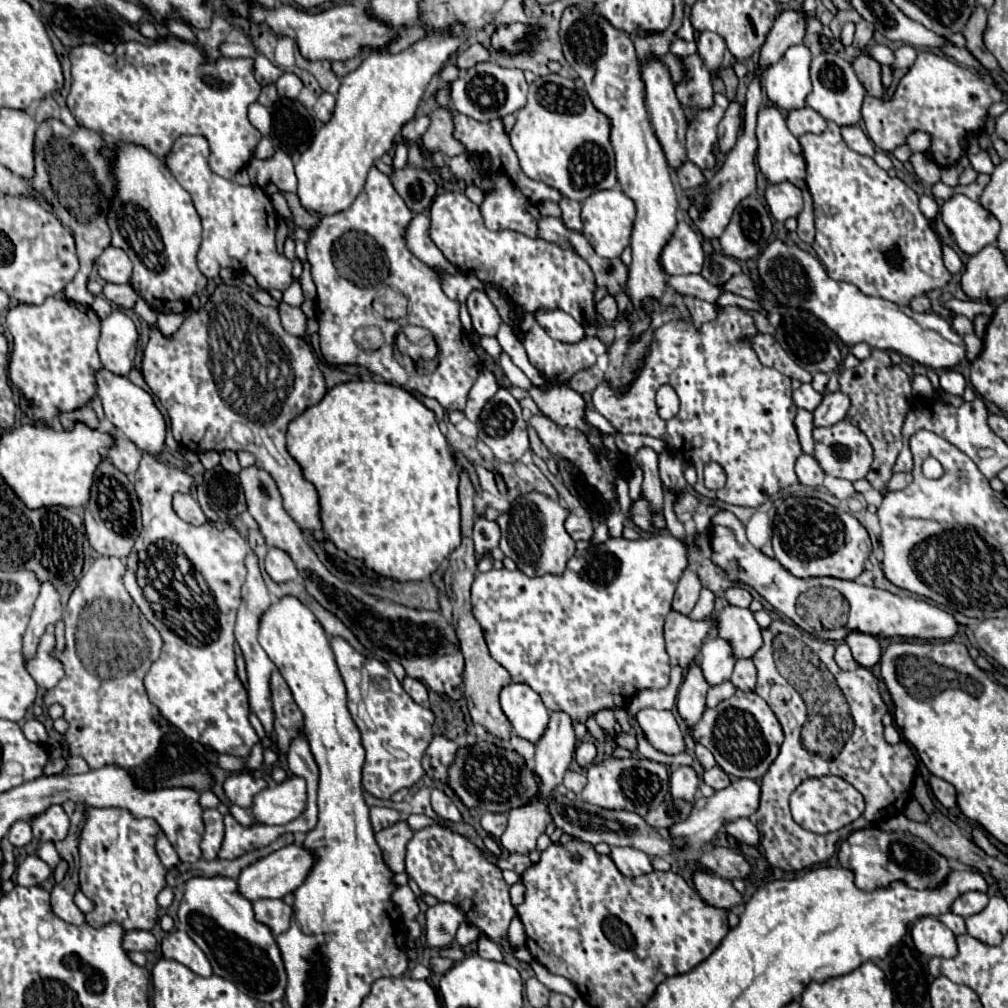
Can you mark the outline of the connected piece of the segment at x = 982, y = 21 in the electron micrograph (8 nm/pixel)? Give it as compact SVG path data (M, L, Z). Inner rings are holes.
M978 5L974 9L972 17L968 19L962 35L966 39L966 49L972 53L972 57L978 59L982 63L982 67L986 67L990 71L996 71L998 63L996 63L994 55L982 43L982 35L984 35L984 27L986 27L986 15L988 15L988 11L982 5Z

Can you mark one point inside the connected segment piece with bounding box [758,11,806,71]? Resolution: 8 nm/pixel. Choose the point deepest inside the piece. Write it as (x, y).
(788, 30)

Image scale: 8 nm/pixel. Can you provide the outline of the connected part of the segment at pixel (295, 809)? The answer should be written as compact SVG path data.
M290 777L274 787L266 787L254 799L254 819L264 825L286 825L306 809L306 783L302 777Z

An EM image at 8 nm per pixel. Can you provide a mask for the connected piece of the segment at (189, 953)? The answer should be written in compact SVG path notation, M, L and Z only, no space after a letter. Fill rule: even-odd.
M170 931L162 943L160 943L162 955L166 959L176 959L180 963L184 963L188 969L196 971L202 977L210 977L212 975L212 967L206 959L206 955L202 953L202 949L184 933L184 931Z

